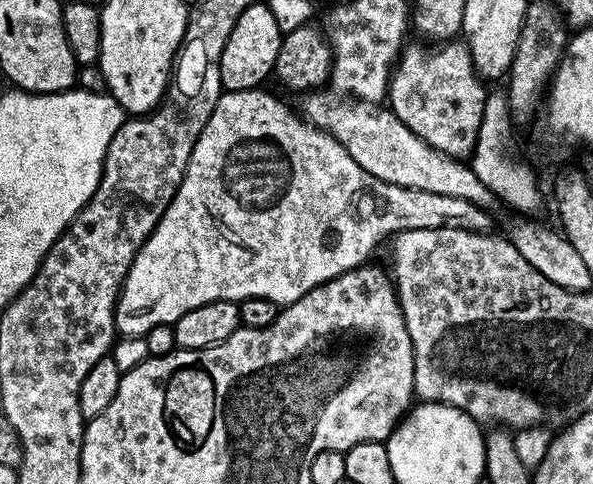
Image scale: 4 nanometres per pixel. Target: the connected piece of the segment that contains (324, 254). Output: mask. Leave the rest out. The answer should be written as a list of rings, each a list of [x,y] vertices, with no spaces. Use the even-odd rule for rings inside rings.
[[[262,88],[253,90],[226,91],[217,101],[217,109],[213,109],[213,117],[201,129],[201,137],[197,137],[197,145],[193,145],[193,153],[189,157],[189,165],[185,169],[185,177],[173,197],[173,201],[165,209],[161,221],[153,229],[151,236],[143,243],[142,249],[133,257],[129,265],[129,273],[123,278],[123,284],[119,290],[119,299],[115,302],[115,329],[120,336],[138,335],[145,337],[149,329],[166,323],[175,324],[189,309],[197,309],[197,305],[209,305],[209,301],[233,301],[249,298],[265,298],[278,305],[286,305],[305,297],[309,289],[337,277],[341,273],[351,271],[355,267],[362,267],[367,259],[375,251],[375,246],[386,240],[388,236],[394,237],[400,231],[412,231],[413,229],[465,229],[466,231],[486,232],[491,219],[484,208],[473,205],[461,197],[449,197],[441,193],[429,193],[409,189],[401,185],[393,185],[373,177],[373,173],[365,173],[353,157],[327,131],[315,127],[306,119],[295,115],[282,103],[281,100],[266,92]]]

